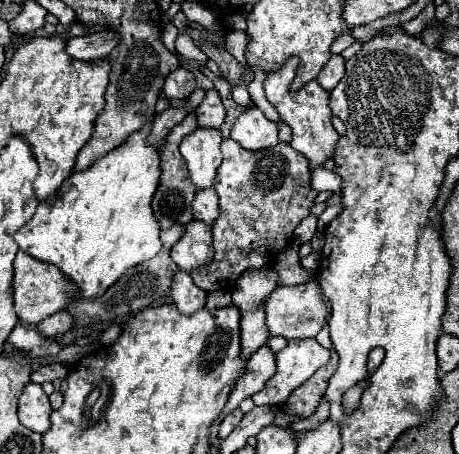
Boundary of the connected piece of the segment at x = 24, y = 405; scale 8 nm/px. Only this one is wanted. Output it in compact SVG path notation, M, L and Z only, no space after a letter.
M35 382L27 384L19 400L19 418L33 432L47 432L51 428L51 404L43 388Z

